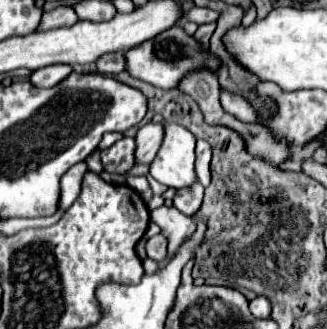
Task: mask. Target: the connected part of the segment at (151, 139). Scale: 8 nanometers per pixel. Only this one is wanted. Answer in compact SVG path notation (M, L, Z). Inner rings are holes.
M164 122L160 124L146 124L138 130L136 134L136 152L134 152L134 160L136 164L150 164L162 144L162 128Z

